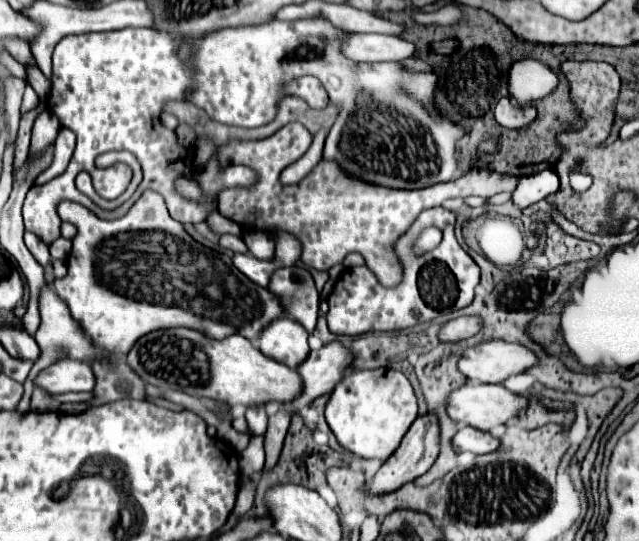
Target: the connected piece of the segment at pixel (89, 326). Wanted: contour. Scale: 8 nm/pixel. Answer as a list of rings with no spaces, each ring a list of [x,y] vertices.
[[[143,193],[129,213],[115,221],[103,221],[87,207],[71,201],[61,201],[57,205],[57,215],[61,221],[73,223],[77,227],[77,235],[69,253],[69,273],[55,279],[53,286],[69,305],[71,317],[79,323],[93,345],[107,353],[127,355],[139,337],[171,327],[195,329],[211,339],[225,339],[229,335],[257,339],[269,323],[285,315],[285,307],[279,297],[249,281],[239,269],[235,269],[231,257],[215,253],[193,241],[191,235],[185,233],[183,225],[171,219],[159,193]]]

